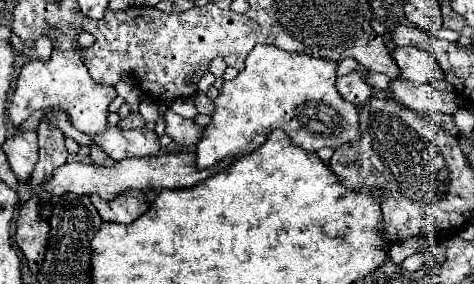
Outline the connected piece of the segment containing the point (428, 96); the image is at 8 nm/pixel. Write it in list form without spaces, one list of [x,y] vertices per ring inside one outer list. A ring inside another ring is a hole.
[[[392,81],[392,93],[390,97],[400,99],[406,107],[414,111],[426,111],[426,113],[446,113],[454,115],[458,111],[456,95],[454,93],[442,93],[436,91],[430,85],[416,85],[412,81]]]

